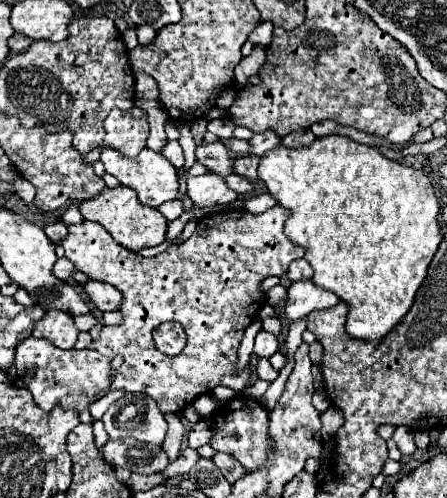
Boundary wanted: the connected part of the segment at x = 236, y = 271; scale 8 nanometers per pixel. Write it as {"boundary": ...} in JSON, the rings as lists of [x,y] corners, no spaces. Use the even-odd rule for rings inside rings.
{"boundary":[[[274,205],[272,209],[264,213],[248,213],[246,209],[230,209],[226,213],[206,215],[198,219],[196,231],[190,239],[178,245],[170,245],[164,253],[154,257],[142,257],[134,251],[124,249],[118,245],[102,225],[92,221],[82,221],[78,225],[68,225],[68,235],[60,241],[60,245],[66,249],[66,257],[76,265],[78,271],[86,273],[90,279],[98,279],[104,283],[114,285],[122,291],[124,303],[122,303],[122,315],[124,323],[118,327],[102,327],[100,339],[90,343],[90,349],[96,349],[98,353],[106,357],[122,355],[124,363],[118,369],[114,377],[114,385],[110,389],[126,389],[130,393],[146,393],[150,395],[160,411],[164,415],[182,411],[188,407],[196,397],[210,393],[216,385],[226,385],[234,391],[244,391],[250,367],[242,373],[234,373],[238,347],[244,335],[244,329],[254,321],[258,309],[264,303],[264,293],[260,291],[260,281],[270,275],[282,275],[286,273],[288,265],[294,259],[304,257],[304,249],[300,245],[294,245],[284,235],[284,221],[290,217],[290,211],[282,205]],[[164,321],[178,321],[186,329],[188,343],[180,355],[168,357],[160,353],[152,341],[152,331],[164,323]]]}

